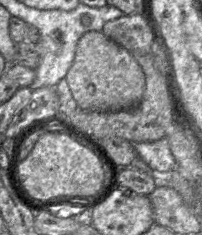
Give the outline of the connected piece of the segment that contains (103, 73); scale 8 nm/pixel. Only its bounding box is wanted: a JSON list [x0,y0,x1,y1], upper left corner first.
[65,31,145,111]

